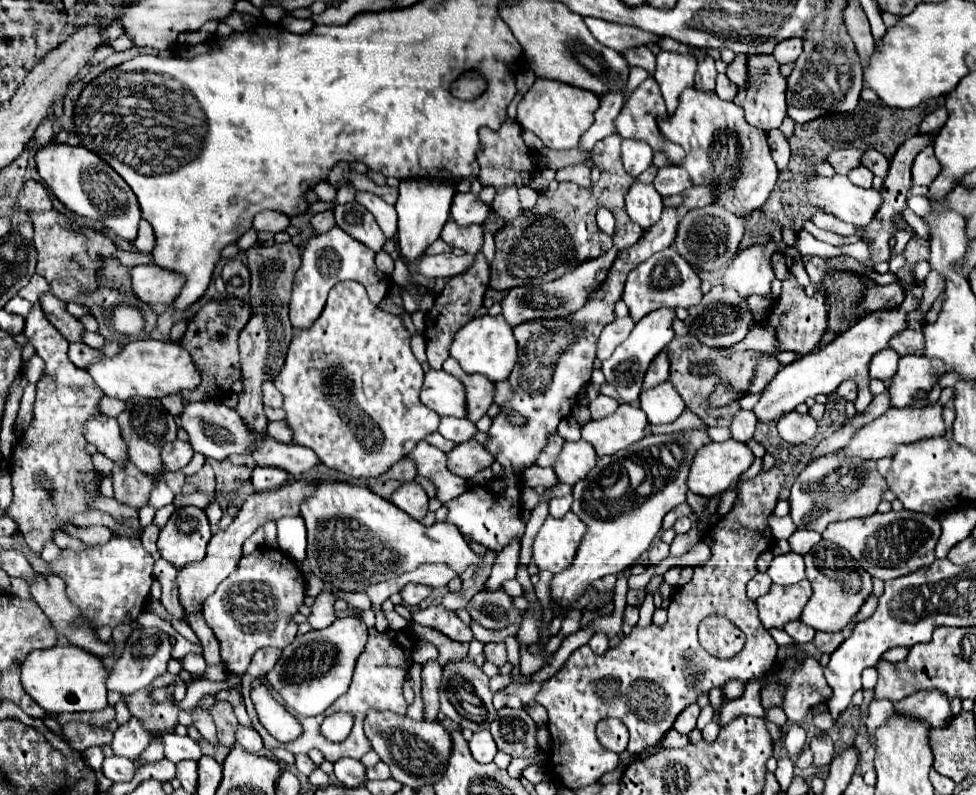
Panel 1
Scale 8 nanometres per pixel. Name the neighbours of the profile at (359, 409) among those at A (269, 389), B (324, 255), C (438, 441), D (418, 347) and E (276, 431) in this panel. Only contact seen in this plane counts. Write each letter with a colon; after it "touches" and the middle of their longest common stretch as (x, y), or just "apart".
A: touches (279, 392)
B: touches (328, 294)
C: touches (428, 434)
D: touches (413, 351)
E: touches (290, 429)

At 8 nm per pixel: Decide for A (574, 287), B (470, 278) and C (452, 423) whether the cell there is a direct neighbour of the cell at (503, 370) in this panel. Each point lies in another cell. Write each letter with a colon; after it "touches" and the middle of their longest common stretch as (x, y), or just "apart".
A: touches (505, 321)
B: touches (457, 333)
C: apart

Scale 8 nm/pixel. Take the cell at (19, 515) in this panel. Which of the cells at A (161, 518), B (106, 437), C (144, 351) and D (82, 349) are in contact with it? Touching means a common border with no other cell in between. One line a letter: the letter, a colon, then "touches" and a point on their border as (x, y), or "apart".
A: apart
B: touches (82, 427)
C: touches (94, 382)
D: touches (71, 361)

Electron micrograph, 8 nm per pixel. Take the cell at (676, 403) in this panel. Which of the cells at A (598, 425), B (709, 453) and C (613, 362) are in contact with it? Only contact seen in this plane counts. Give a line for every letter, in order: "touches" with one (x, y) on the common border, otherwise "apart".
A: touches (643, 412)
B: apart
C: touches (639, 395)

